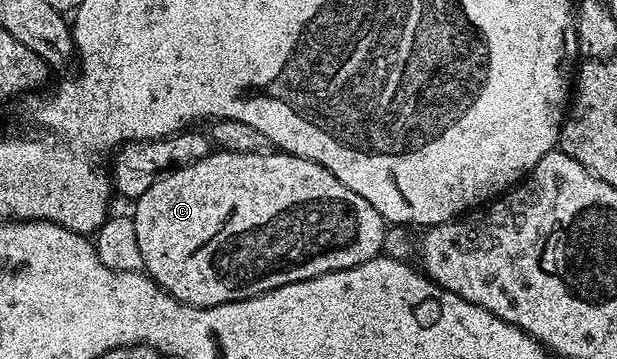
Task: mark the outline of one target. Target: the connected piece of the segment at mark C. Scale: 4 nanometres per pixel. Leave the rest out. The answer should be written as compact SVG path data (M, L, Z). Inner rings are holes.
M279 149L254 153L213 150L211 155L162 175L158 181L154 181L150 189L146 189L146 193L142 193L140 198L135 200L133 207L136 208L131 209L130 216L138 239L143 270L166 294L173 295L178 302L191 307L213 307L230 301L252 300L256 295L273 291L282 285L290 285L294 281L306 281L314 277L322 277L322 273L345 271L354 265L362 265L362 261L376 258L384 249L386 221L380 216L378 209L374 209L374 205L366 201L366 197L354 193L354 189L346 189L346 185L342 185L342 181L338 181L338 177L334 177L334 173L330 173L322 165L306 157L288 155Z

